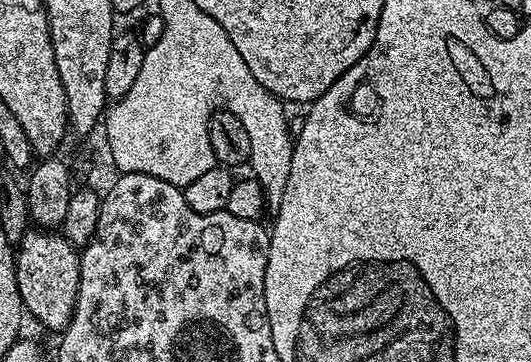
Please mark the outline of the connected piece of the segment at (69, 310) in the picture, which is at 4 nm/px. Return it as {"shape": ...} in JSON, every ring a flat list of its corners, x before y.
{"shape":[[31,229,23,237,21,243,16,244,16,261,17,261,17,284,19,284,19,293,21,294,21,306,26,312,29,311,46,327,49,331,57,331,56,333,64,333,71,325,71,317,75,313,75,305,77,304,77,298,79,297,79,281,81,280,81,257,78,248,71,245,71,241,67,241,65,236,58,233,53,229]]}

